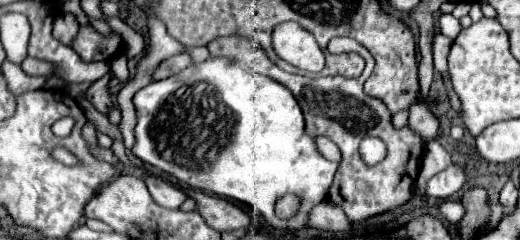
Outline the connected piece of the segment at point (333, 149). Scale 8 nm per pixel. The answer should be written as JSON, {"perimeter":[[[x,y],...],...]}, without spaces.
{"perimeter":[[[316,136],[314,142],[316,142],[316,146],[318,146],[318,152],[320,152],[324,158],[336,160],[336,162],[340,160],[340,150],[338,150],[336,144],[332,144],[332,140],[328,140],[326,136]]]}

